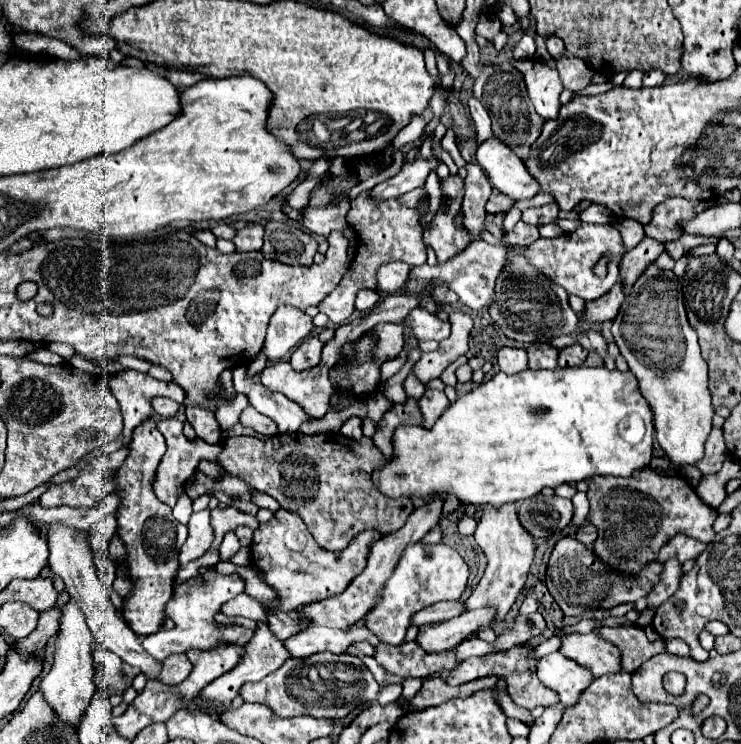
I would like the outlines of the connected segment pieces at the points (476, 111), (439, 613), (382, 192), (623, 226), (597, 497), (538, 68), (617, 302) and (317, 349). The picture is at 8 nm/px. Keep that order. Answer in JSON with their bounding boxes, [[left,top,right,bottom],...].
[[469,98,493,144],[413,598,467,626],[373,154,439,200],[613,218,645,252],[587,468,717,574],[511,58,563,120],[579,282,625,324],[291,336,323,370]]

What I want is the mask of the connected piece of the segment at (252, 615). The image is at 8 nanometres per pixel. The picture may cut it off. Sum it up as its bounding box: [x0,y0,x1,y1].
[221,594,267,624]

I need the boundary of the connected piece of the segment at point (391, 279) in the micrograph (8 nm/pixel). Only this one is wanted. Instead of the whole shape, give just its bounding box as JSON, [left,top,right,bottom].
[377,262,411,292]

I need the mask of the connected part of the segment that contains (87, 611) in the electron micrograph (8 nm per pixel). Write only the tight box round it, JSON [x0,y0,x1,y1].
[47,524,161,680]

